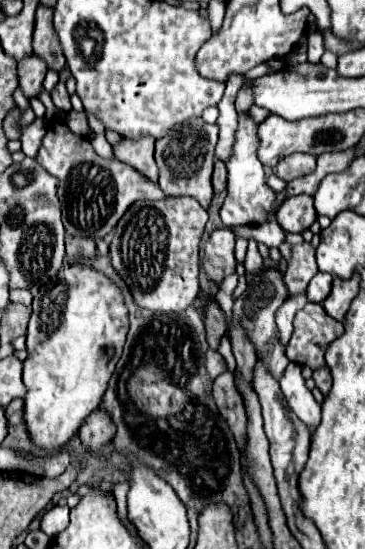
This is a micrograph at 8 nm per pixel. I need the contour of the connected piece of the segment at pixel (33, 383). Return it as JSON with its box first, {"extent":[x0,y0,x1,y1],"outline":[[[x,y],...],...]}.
{"extent":[22,266,128,452],"outline":[[[68,266],[64,268],[52,282],[48,282],[46,286],[42,286],[38,290],[38,294],[34,296],[32,300],[32,316],[30,316],[30,324],[28,324],[28,340],[26,340],[26,346],[28,346],[28,358],[24,360],[24,374],[22,374],[22,380],[24,380],[24,386],[26,386],[26,398],[24,398],[24,424],[26,424],[26,430],[28,430],[28,436],[32,440],[32,444],[36,448],[42,448],[46,452],[52,452],[52,450],[58,450],[62,448],[72,436],[78,434],[80,426],[86,422],[86,418],[98,410],[100,402],[102,402],[102,396],[108,388],[108,380],[114,372],[114,366],[116,362],[120,360],[122,356],[122,346],[124,346],[124,340],[126,340],[126,332],[128,332],[128,310],[124,306],[124,298],[118,290],[116,284],[112,284],[104,274],[96,272],[94,268],[88,268],[88,266]]]}

